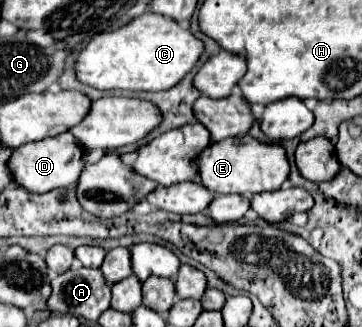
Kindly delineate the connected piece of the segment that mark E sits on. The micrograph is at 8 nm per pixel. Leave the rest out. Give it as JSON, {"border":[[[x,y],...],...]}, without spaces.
{"border":[[[245,134],[235,138],[225,138],[213,142],[197,160],[203,186],[215,194],[243,194],[251,198],[257,192],[279,190],[285,180],[289,180],[291,166],[285,148],[279,144],[265,144],[257,138]]]}

